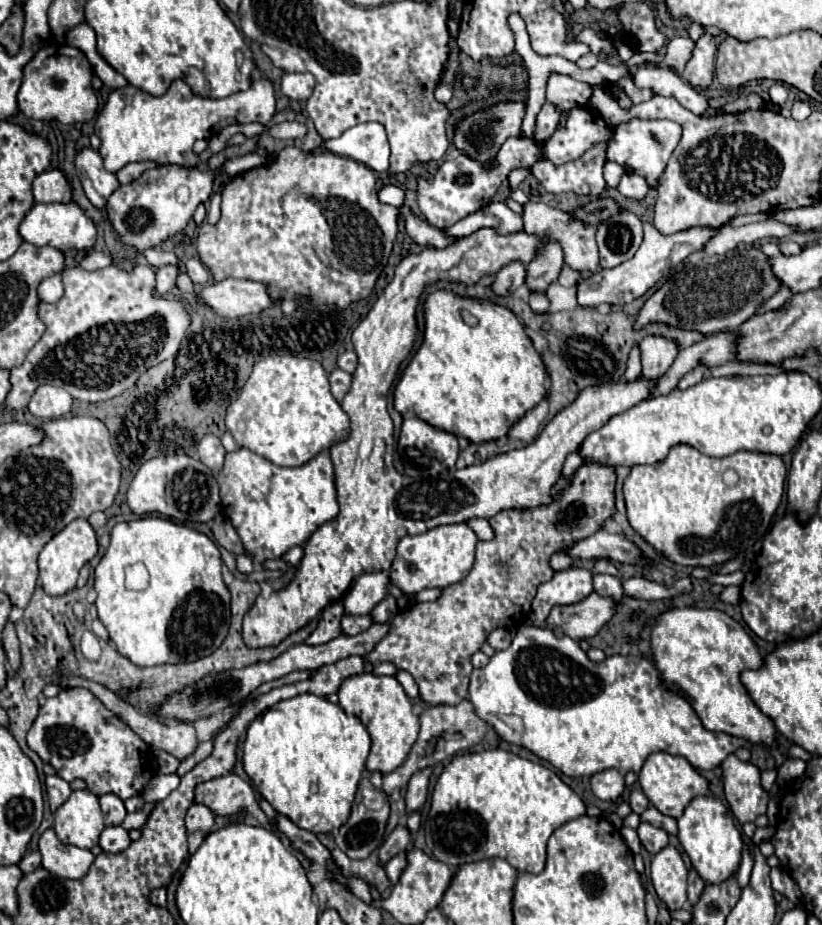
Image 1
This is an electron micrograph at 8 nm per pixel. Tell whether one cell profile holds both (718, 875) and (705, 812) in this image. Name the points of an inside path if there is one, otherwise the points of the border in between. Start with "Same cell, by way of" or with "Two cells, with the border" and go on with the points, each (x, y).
Same cell, by way of (716, 846)

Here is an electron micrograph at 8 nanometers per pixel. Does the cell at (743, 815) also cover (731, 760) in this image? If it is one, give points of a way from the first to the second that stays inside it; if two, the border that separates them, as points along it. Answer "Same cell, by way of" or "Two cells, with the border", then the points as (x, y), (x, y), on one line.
Same cell, by way of (735, 807)

